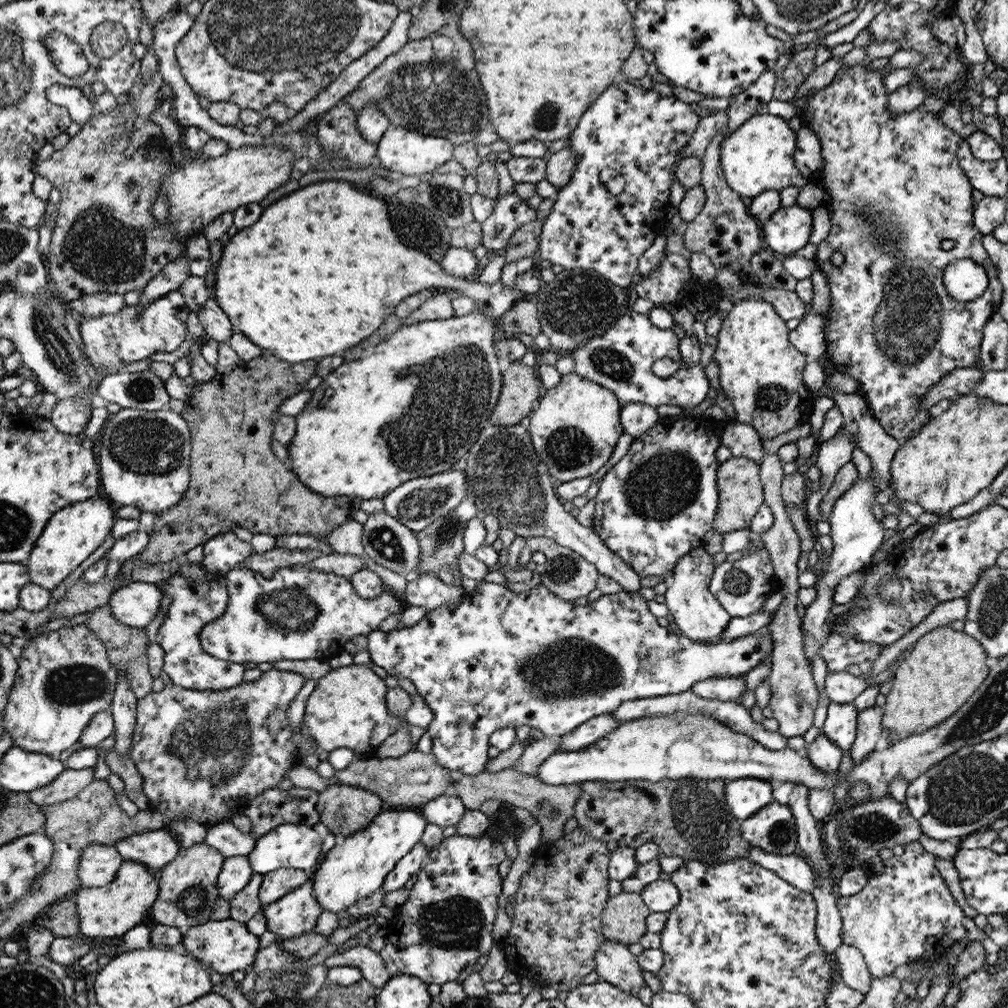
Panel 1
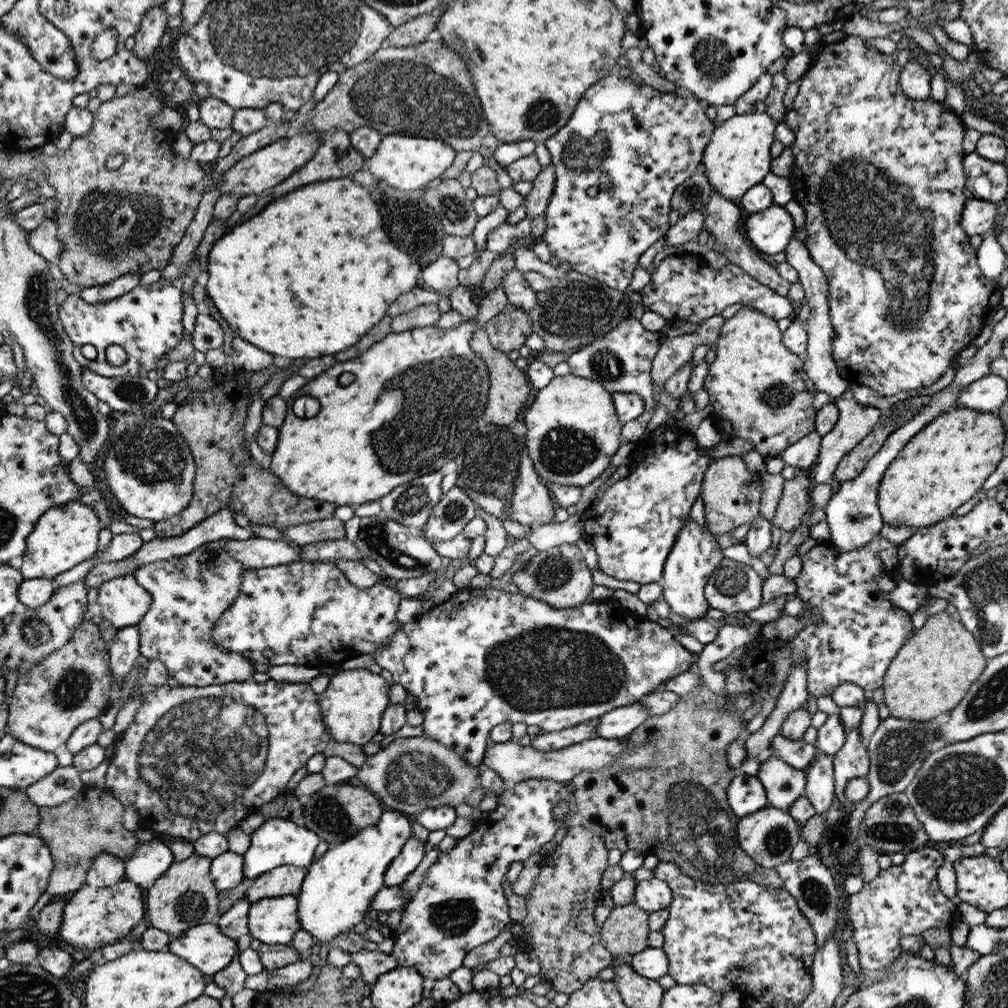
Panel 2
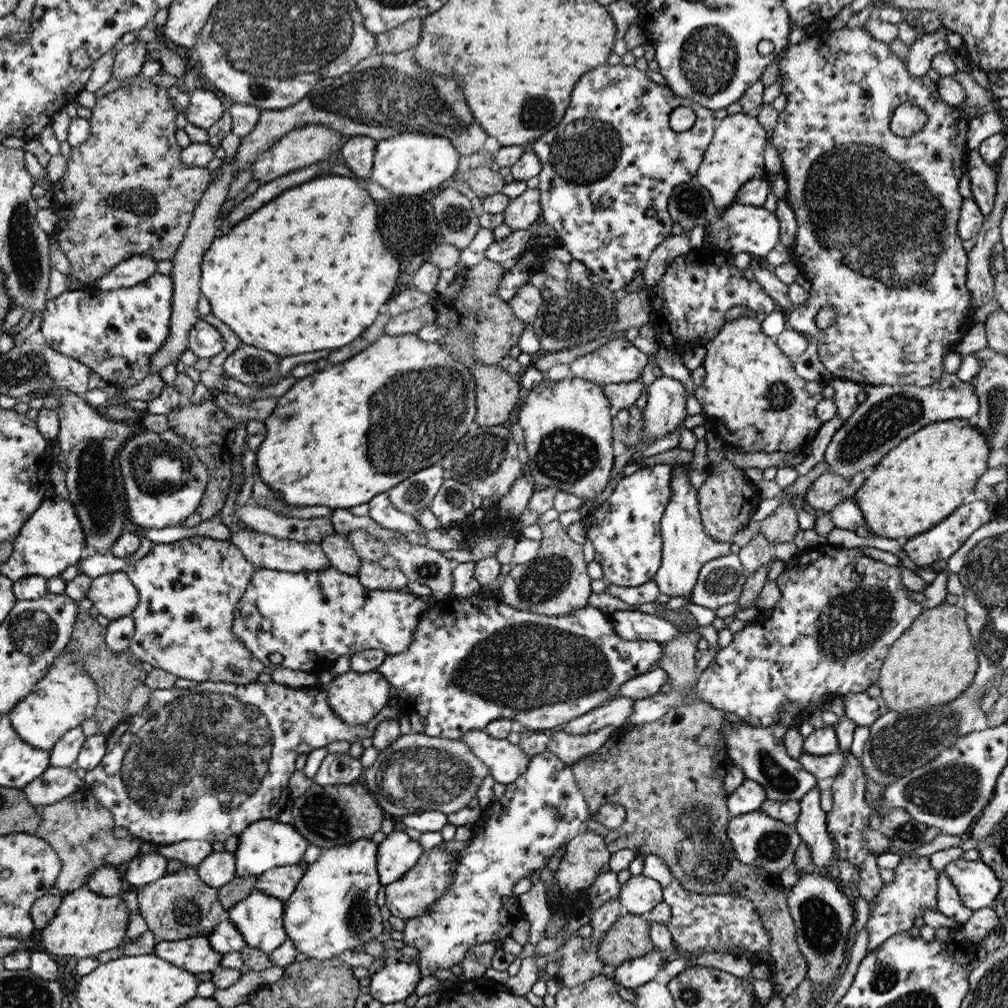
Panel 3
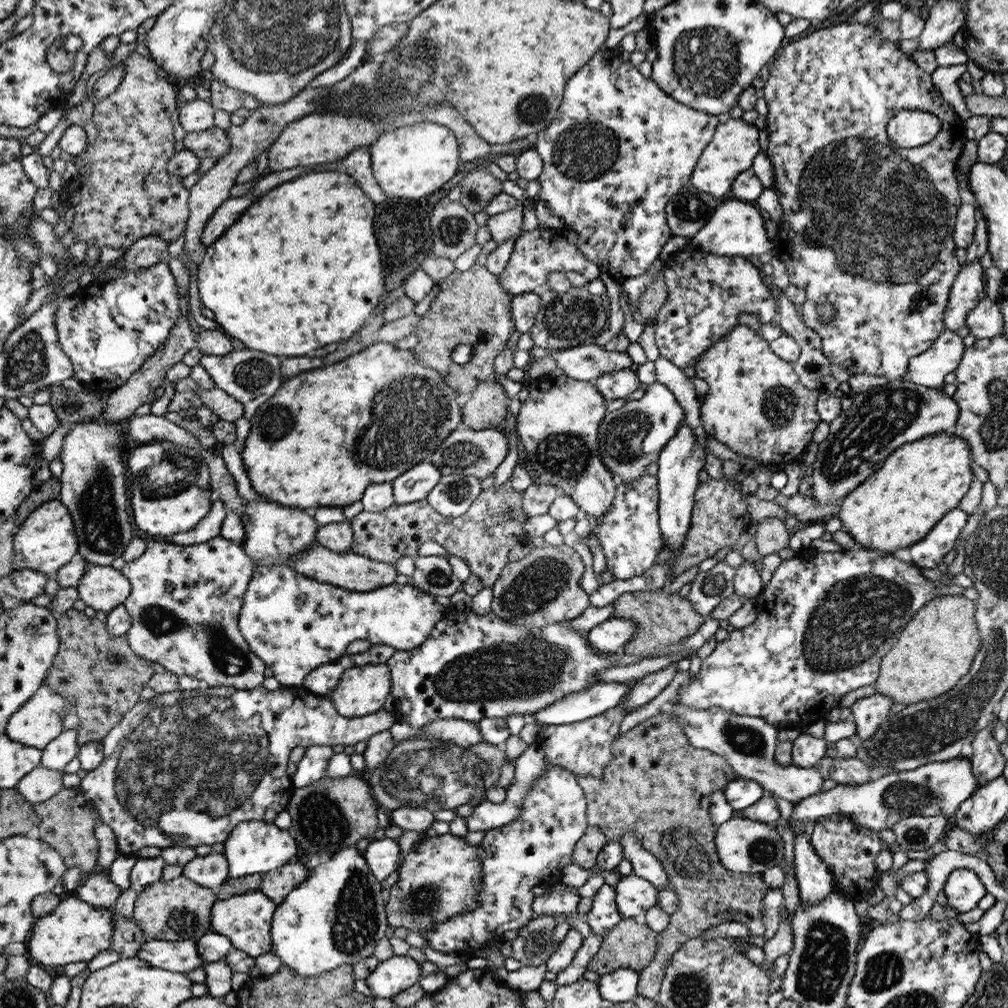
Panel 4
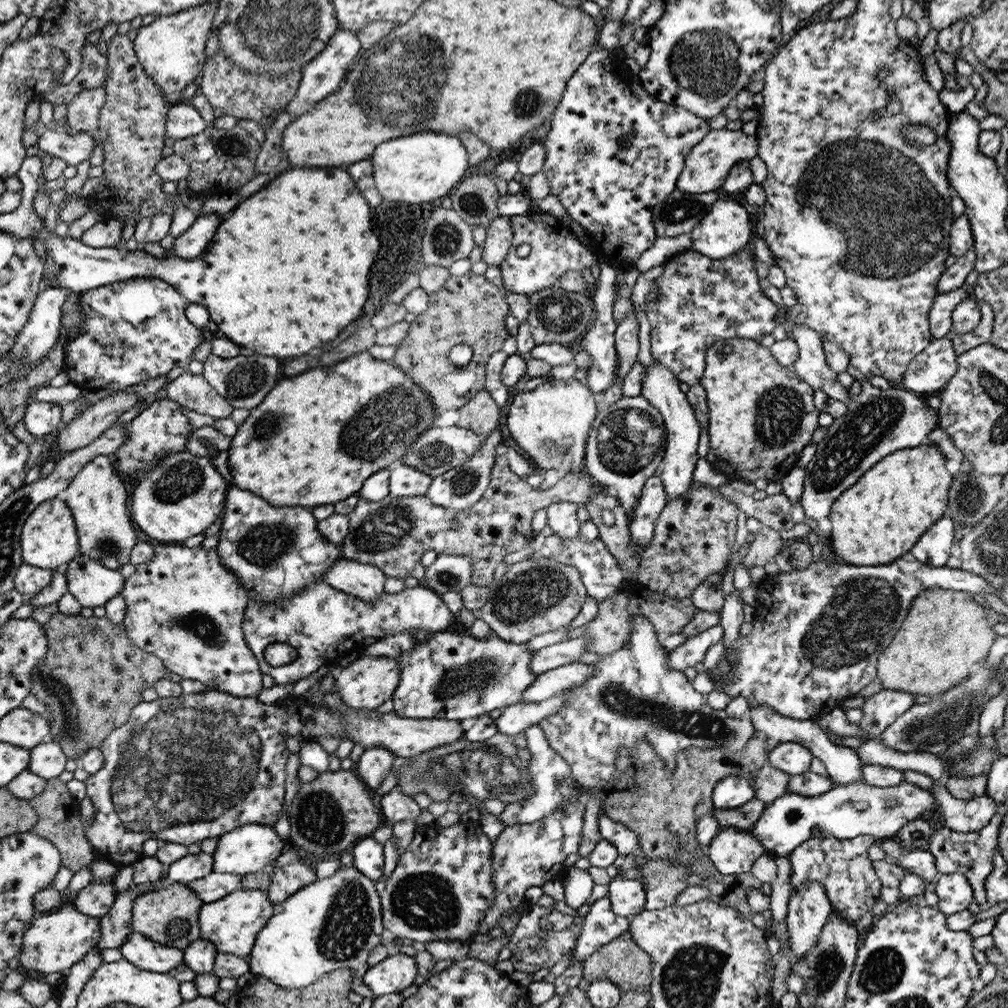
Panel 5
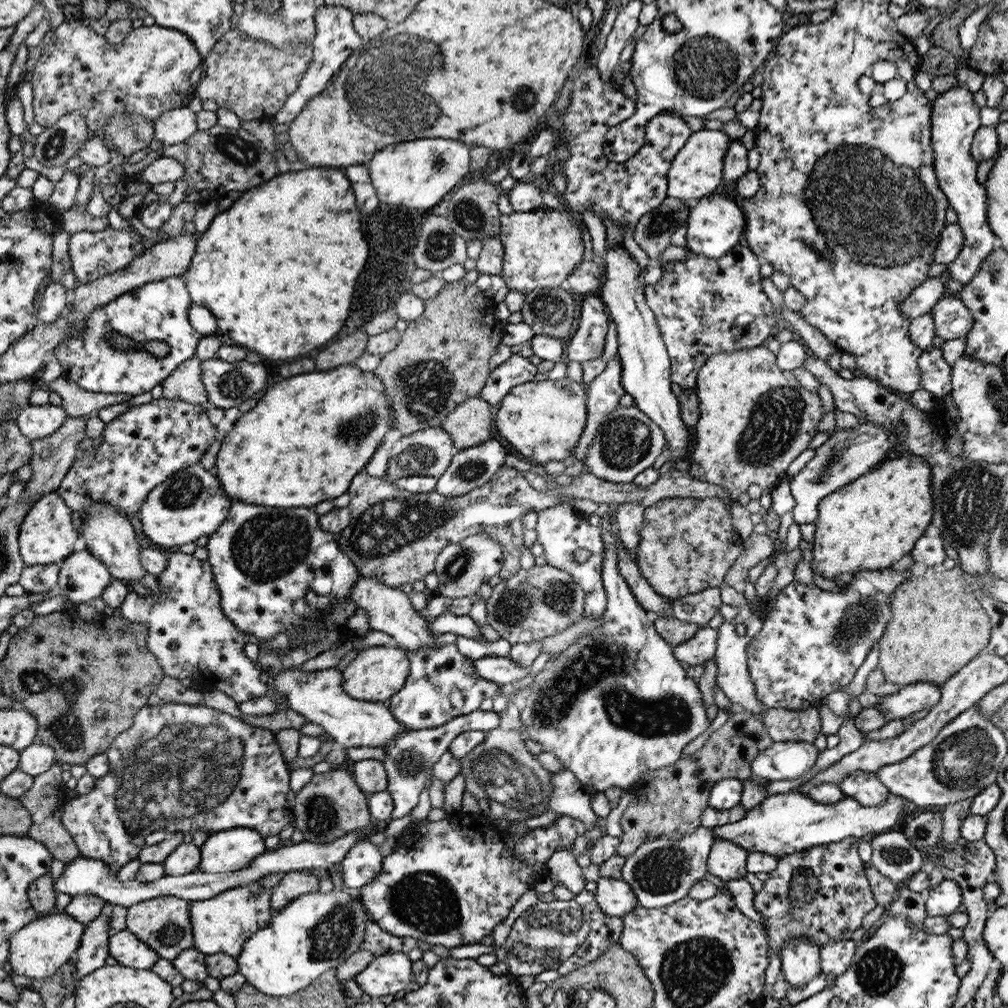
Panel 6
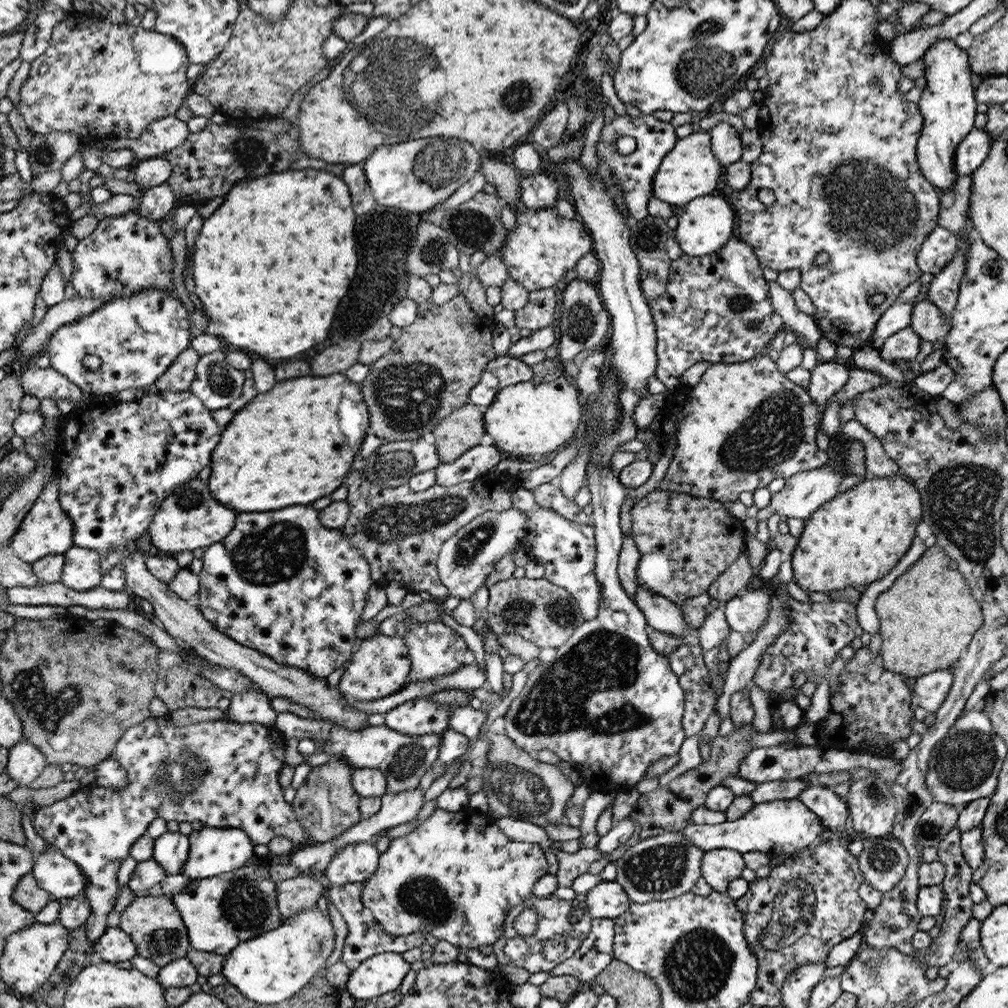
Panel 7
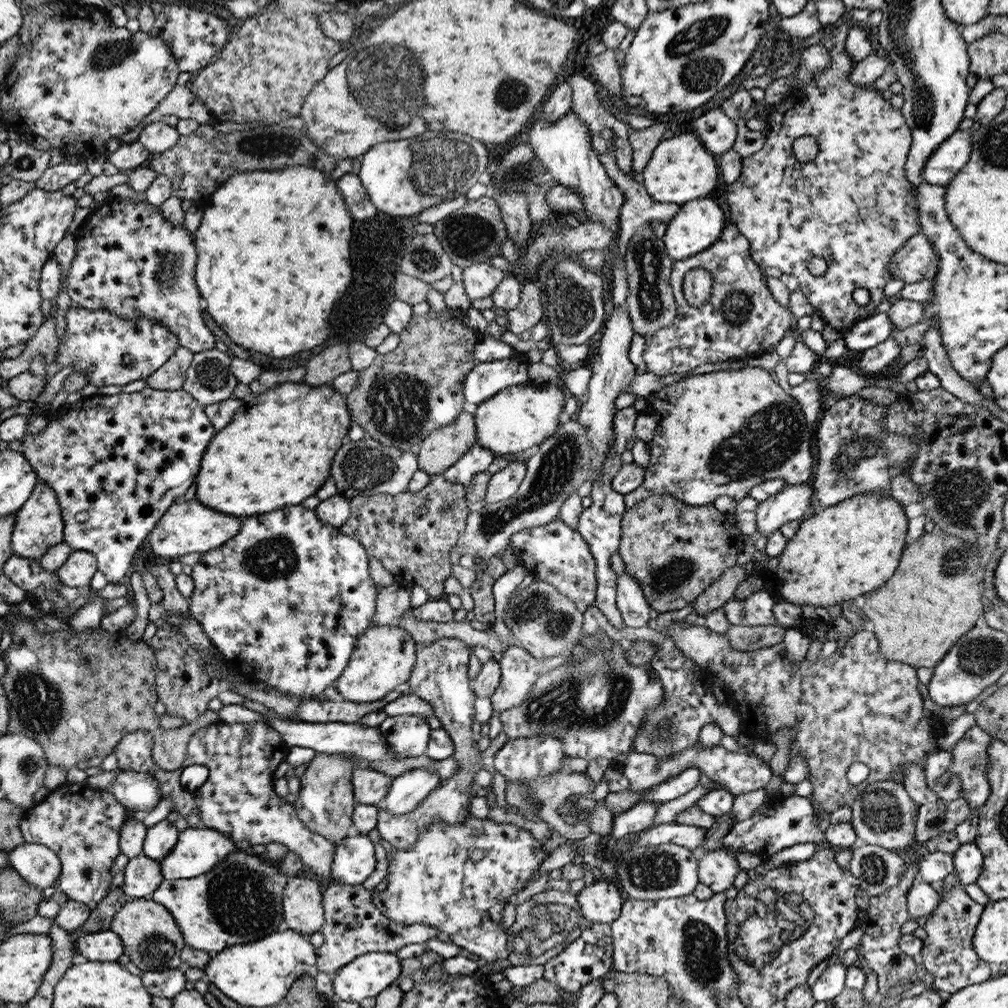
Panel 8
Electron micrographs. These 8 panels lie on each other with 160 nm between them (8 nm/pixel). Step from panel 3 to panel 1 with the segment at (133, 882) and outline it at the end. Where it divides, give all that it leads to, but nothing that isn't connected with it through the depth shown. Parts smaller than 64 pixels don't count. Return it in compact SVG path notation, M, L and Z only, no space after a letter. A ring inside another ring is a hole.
M167 828L134 833L119 840L115 847L123 860L136 860L157 874L182 850Z

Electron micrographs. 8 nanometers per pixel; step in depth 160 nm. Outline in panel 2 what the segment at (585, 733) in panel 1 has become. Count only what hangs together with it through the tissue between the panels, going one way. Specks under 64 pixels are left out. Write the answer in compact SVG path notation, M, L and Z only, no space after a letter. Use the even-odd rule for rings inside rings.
M641 702L618 707L603 714L598 719L594 737L604 739L624 739L640 727L649 716Z

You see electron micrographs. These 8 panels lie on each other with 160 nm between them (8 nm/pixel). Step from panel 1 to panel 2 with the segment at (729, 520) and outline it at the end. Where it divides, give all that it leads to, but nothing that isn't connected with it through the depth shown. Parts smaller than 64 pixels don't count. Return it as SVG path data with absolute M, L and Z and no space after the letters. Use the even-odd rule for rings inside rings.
M726 456L711 462L701 486L706 530L720 536L756 519L760 512L760 485L761 474L750 472L740 456Z

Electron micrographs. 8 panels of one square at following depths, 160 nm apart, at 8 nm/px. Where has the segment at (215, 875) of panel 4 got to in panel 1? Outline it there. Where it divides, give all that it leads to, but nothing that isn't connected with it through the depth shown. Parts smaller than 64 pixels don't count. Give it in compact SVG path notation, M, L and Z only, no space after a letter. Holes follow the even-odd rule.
M247 856L227 857L223 872L219 876L220 895L227 899L234 899L248 883L251 883L255 870Z

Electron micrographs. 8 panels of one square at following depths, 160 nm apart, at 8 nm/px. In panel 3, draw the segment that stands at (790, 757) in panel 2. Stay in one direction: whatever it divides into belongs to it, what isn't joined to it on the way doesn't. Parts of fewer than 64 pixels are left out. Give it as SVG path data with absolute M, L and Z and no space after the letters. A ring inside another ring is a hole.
M836 750L832 754L825 756L802 752L802 755L798 758L798 762L800 762L800 766L804 770L808 770L817 780L829 783L842 773L842 769L846 765L846 754L840 750Z

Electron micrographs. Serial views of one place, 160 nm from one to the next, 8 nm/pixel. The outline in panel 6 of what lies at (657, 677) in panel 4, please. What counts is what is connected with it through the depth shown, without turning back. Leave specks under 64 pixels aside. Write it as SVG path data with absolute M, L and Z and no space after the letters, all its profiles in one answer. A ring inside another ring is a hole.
M709 626L702 627L690 640L676 646L674 654L684 667L695 667L704 660L714 659L718 635L718 629Z

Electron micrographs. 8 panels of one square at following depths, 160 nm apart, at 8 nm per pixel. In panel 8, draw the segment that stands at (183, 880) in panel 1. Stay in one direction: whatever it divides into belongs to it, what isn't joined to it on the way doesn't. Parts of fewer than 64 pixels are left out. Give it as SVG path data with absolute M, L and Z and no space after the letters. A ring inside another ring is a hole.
M151 898L126 899L122 908L114 915L110 930L119 933L130 962L142 972L164 972L180 966L180 950L187 946L171 911Z

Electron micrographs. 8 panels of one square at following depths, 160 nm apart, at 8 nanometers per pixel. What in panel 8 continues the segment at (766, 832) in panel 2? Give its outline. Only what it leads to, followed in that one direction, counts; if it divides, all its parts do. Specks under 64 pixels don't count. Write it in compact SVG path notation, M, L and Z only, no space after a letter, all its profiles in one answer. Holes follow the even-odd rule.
M724 848L706 852L698 859L699 883L710 887L715 893L732 887L741 870L735 854Z

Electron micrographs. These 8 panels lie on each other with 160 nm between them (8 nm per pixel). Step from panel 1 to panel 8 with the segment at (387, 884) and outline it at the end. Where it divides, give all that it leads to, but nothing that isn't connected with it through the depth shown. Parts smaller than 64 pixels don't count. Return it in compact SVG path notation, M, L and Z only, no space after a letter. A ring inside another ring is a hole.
M368 835L347 837L336 843L331 867L334 883L350 886L362 884L374 872L374 866L374 844Z

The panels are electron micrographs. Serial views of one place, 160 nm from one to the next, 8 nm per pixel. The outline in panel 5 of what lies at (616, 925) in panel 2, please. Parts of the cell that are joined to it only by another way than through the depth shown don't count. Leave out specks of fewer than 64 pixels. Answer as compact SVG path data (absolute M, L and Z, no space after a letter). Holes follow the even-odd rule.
M629 930L623 932L608 944L601 946L596 952L583 960L583 978L591 983L602 978L611 980L622 993L637 990L637 988L651 990L651 970L652 959L650 955L637 945Z

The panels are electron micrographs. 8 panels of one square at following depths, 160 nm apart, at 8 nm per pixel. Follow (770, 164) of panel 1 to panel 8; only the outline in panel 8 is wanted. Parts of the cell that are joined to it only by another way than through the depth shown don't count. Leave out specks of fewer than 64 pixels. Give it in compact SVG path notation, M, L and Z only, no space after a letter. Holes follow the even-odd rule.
M680 134L674 138L662 139L658 143L640 177L643 179L642 184L647 193L656 202L683 205L713 193L719 182L718 157L711 153L696 136Z

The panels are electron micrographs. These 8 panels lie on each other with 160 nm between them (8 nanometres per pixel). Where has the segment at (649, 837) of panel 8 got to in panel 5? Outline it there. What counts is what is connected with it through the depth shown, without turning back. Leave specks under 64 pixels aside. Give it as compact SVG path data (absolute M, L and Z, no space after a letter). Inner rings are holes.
M906 780L900 785L886 788L864 782L838 785L824 795L814 797L787 792L767 804L749 832L762 843L769 855L788 856L799 844L813 836L840 840L870 836L879 841L895 837L903 826L920 818L923 812L933 811L936 805L940 803L932 791L914 786Z

